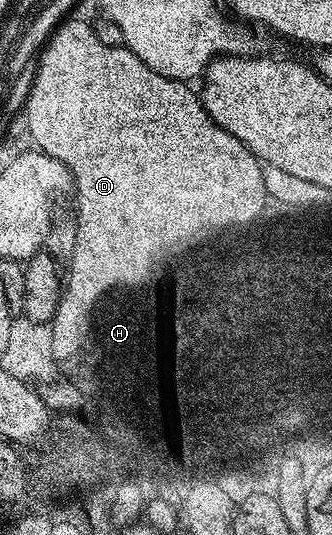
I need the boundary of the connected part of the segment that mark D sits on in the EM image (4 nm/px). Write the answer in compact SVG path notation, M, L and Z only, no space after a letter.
M65 19L58 24L48 38L47 44L39 53L36 62L36 73L34 83L30 87L29 96L23 106L25 113L25 125L33 136L32 143L38 150L47 156L54 157L69 168L73 177L75 194L77 193L77 217L75 216L75 255L68 262L67 274L71 277L72 290L68 301L63 306L57 306L56 326L56 350L57 354L71 354L81 346L86 330L89 326L90 306L93 306L94 298L98 297L102 290L109 289L111 285L122 282L133 282L134 284L149 277L153 270L157 269L161 261L168 256L169 252L184 249L187 245L207 237L216 229L225 225L234 225L238 222L248 221L257 213L267 201L265 195L265 177L261 174L262 162L257 156L243 144L235 135L231 135L223 127L214 123L209 116L209 110L204 104L197 102L197 97L192 93L190 86L184 81L169 81L163 75L151 71L143 59L139 59L129 49L117 43L110 43L101 39L101 34L96 28L92 29L85 21L69 21Z

